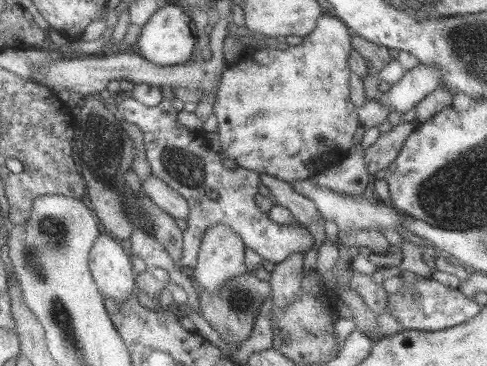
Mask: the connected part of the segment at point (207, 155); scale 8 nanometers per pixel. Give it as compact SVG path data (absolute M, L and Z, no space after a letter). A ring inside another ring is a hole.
M126 97L118 106L123 119L133 123L143 135L143 148L156 177L164 180L174 191L177 191L188 204L188 215L185 217L186 229L182 258L174 267L183 272L190 272L196 265L197 254L201 245L204 230L216 223L226 225L240 237L244 247L256 252L260 258L276 265L292 254L308 252L313 245L313 237L304 226L279 225L267 214L258 209L254 196L258 187L258 173L236 165L232 170L222 166L223 155L209 148L203 138L203 131L181 128L176 122L176 110L170 100L162 98L156 105L147 106L132 97ZM216 191L218 198L212 200L205 192Z

